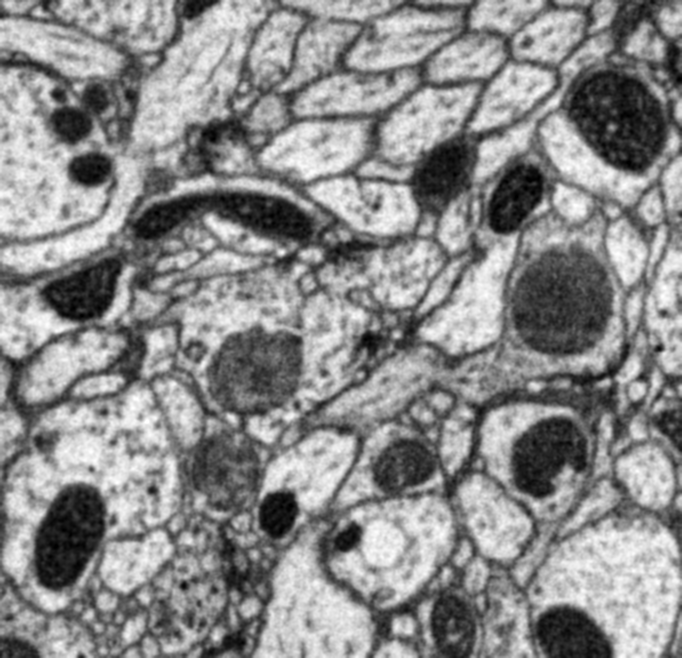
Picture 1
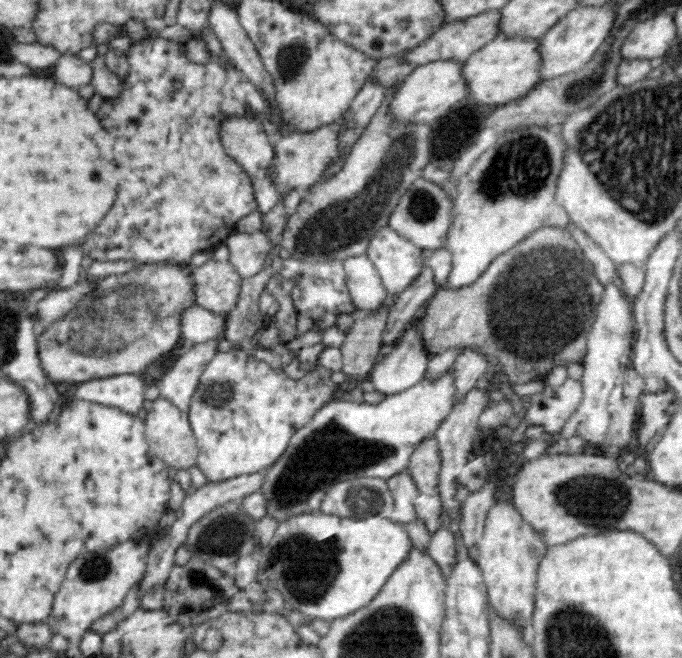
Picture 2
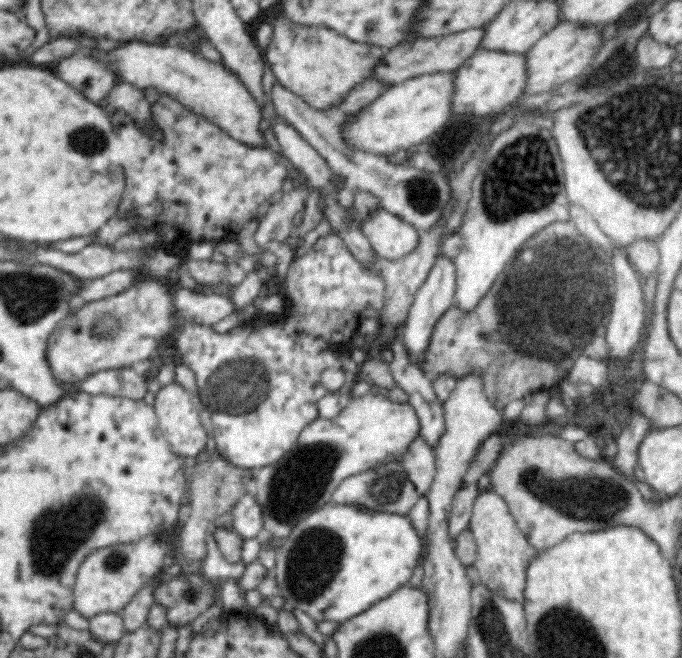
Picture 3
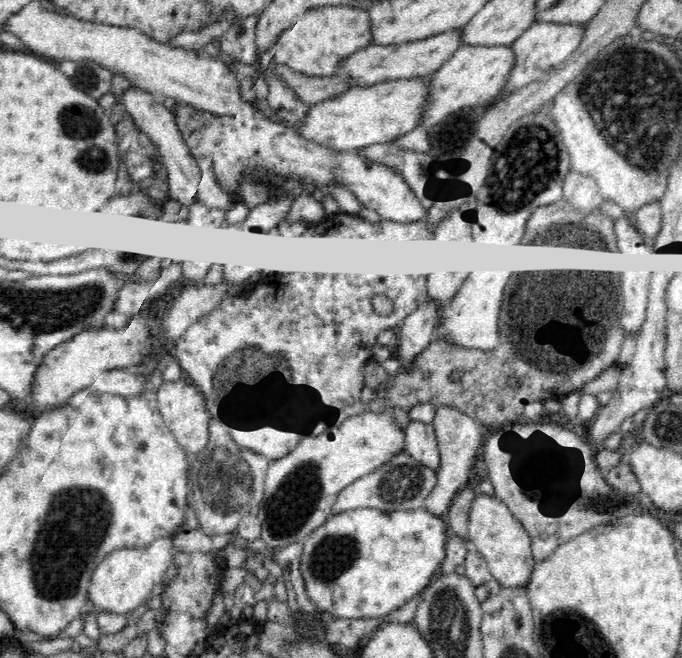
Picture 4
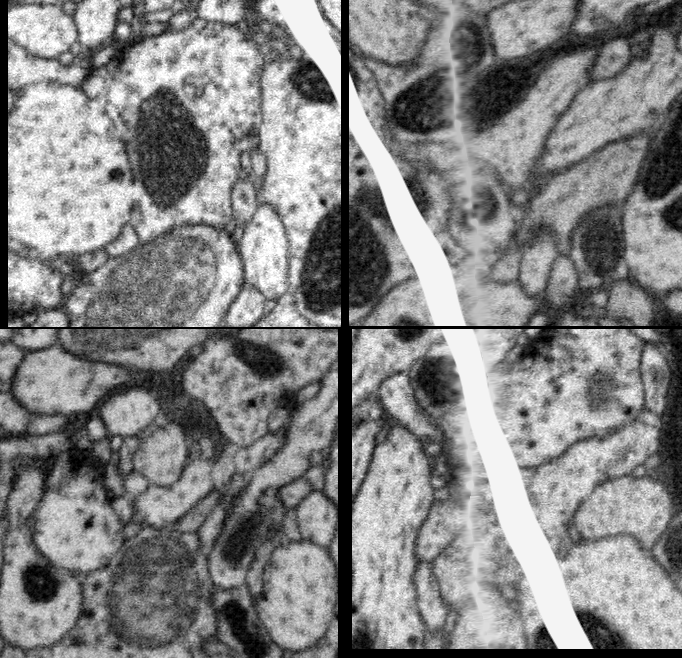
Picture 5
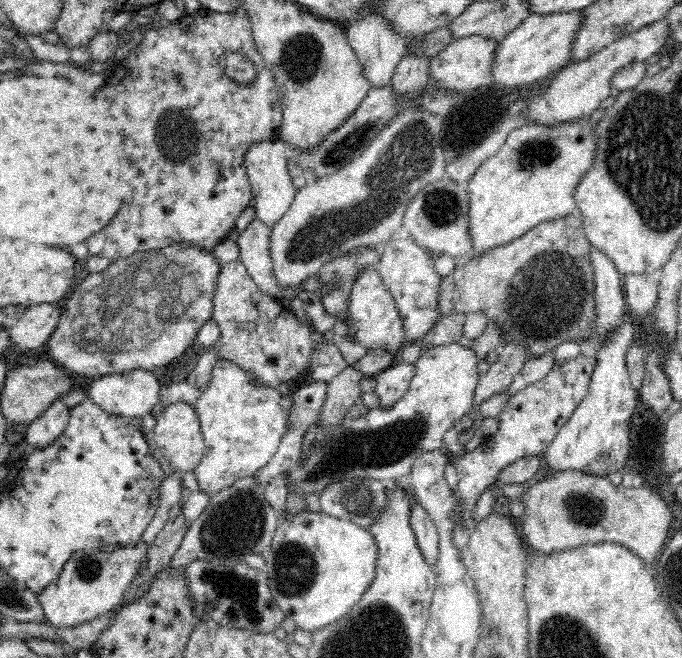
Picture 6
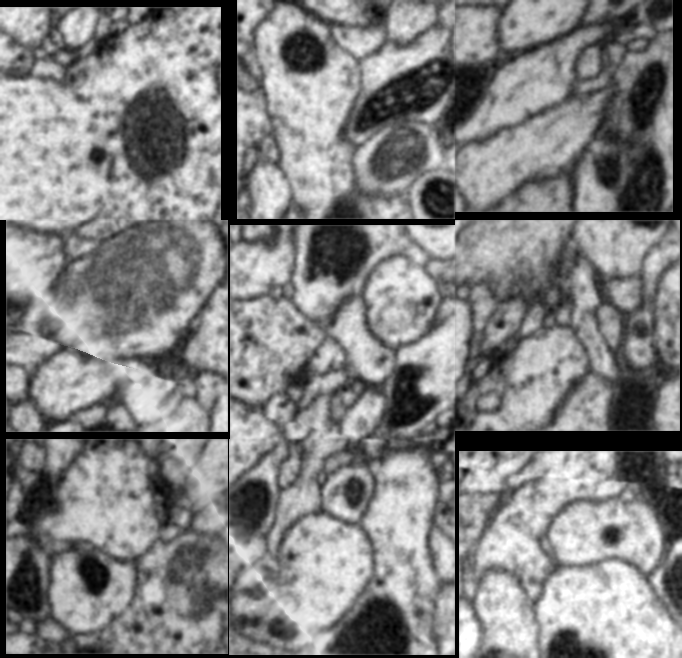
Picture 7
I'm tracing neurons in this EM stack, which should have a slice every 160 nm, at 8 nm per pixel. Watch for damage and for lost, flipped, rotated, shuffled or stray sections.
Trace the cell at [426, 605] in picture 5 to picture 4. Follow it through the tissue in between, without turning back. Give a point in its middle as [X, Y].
[421, 443]

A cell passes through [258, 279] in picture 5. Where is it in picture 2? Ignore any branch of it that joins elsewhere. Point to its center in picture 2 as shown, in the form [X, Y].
[246, 143]

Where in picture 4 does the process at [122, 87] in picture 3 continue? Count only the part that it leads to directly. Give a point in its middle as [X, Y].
[185, 184]

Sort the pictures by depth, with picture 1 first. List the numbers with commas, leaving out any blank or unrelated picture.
1, 4, 3, 2, 6, 7, 5

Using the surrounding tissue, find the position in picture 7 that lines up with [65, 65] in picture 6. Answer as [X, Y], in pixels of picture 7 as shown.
[43, 63]

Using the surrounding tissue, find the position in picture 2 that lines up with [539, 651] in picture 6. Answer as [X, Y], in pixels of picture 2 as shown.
[548, 647]

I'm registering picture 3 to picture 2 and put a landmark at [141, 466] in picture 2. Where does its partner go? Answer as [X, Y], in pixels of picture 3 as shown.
[150, 462]

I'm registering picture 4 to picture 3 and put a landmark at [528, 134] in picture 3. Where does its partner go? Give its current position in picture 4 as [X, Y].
[534, 111]

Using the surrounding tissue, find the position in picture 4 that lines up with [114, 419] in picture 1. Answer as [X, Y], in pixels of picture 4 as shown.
[119, 419]

